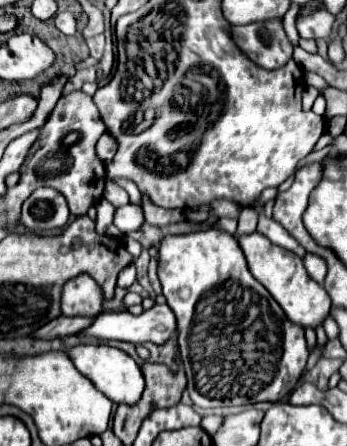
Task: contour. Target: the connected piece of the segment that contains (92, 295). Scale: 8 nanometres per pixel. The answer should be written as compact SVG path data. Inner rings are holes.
M79 274L79 278L71 278L71 282L65 282L63 294L61 294L61 314L63 316L97 316L101 314L101 286L89 276Z

